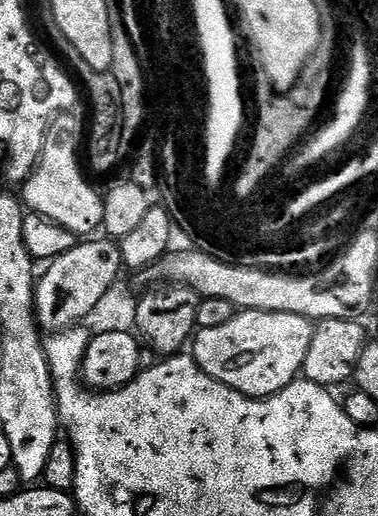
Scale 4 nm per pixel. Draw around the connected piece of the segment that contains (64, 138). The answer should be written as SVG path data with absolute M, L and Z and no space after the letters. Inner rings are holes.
M67 112L54 119L46 132L46 143L42 155L34 166L30 177L20 187L20 197L27 211L44 216L79 236L90 236L102 230L103 195L97 194L86 183L82 170L78 167L78 141L83 141L84 126ZM93 230L96 230L93 232Z

